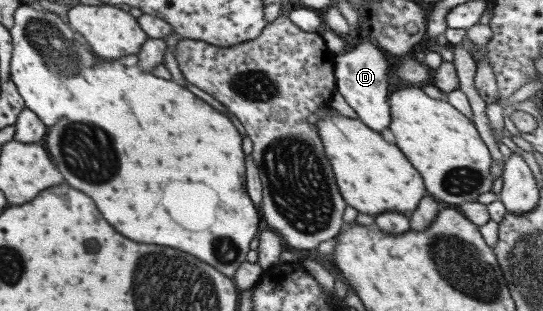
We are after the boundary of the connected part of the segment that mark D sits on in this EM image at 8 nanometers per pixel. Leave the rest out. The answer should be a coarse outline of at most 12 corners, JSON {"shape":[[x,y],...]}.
{"shape":[[365,35],[336,55],[335,91],[377,133],[390,64]]}

